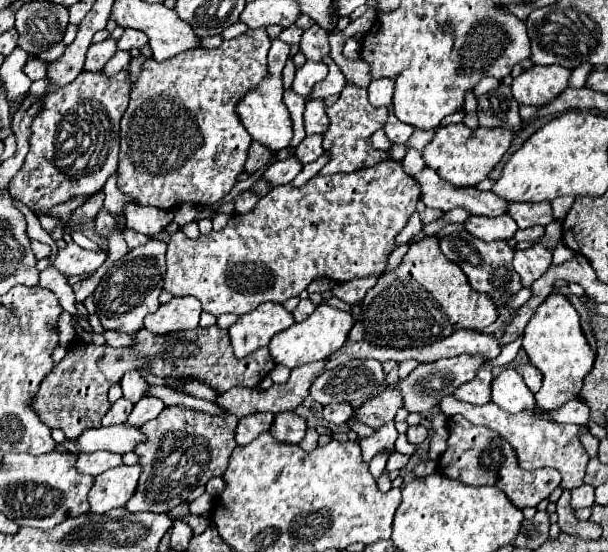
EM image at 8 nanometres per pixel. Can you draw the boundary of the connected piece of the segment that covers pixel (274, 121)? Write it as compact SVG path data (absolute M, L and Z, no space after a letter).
M272 40L272 48L268 52L268 78L264 78L258 86L254 86L236 106L236 114L240 118L240 122L244 124L244 128L248 130L248 134L262 142L264 146L268 146L272 152L278 152L282 148L286 148L292 140L292 120L290 120L290 112L282 102L282 68L284 62L288 60L290 54L290 46L286 42L280 40Z

